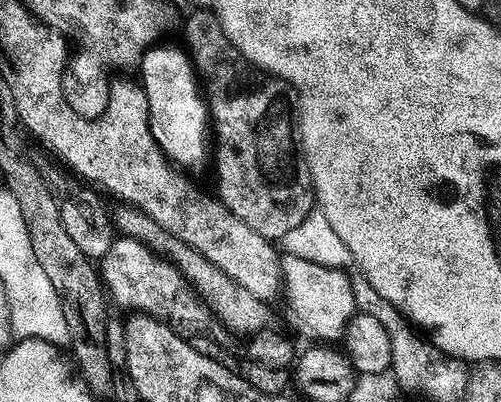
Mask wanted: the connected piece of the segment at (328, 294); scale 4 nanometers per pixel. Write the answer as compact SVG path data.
M285 255L281 260L281 278L283 280L283 299L289 302L295 318L313 341L337 341L344 336L345 327L357 311L357 302L353 296L353 279L340 267L328 267L315 261L303 261L303 257Z

